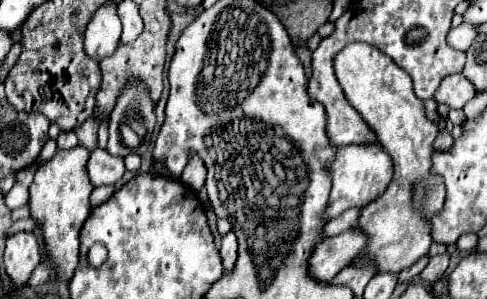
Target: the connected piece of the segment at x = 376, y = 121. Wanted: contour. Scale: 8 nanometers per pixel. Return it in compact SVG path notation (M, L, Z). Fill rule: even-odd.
M348 44L334 58L334 70L348 102L372 126L382 148L392 158L390 186L380 198L362 208L354 226L366 234L368 242L366 248L350 262L350 266L362 268L366 264L374 264L376 274L398 274L422 258L432 244L430 222L426 222L426 216L422 216L422 212L412 206L414 184L432 186L424 200L424 212L428 212L428 216L436 214L444 202L444 182L430 174L432 142L438 134L438 126L424 116L424 106L412 90L412 78L402 68L396 68L392 58L386 58L384 52L372 48L370 44Z

